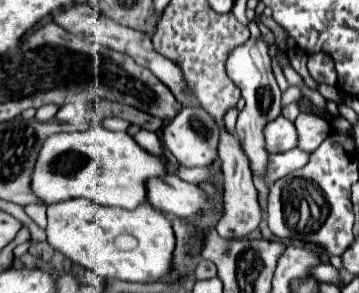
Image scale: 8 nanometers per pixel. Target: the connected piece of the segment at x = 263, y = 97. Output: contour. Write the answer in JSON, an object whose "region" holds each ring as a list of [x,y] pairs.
{"region":[[[250,37],[246,43],[242,43],[240,47],[232,49],[228,55],[228,63],[226,63],[226,73],[228,77],[234,81],[234,85],[242,91],[242,97],[246,101],[246,107],[240,111],[238,123],[236,123],[236,135],[240,137],[240,143],[250,159],[250,169],[254,171],[254,181],[256,181],[256,189],[260,191],[260,203],[262,207],[266,207],[266,197],[268,197],[268,187],[264,185],[264,173],[266,173],[266,163],[268,163],[268,153],[264,151],[264,123],[276,119],[280,115],[280,87],[274,79],[274,73],[270,69],[270,53],[268,53],[268,43],[260,37]]]}

